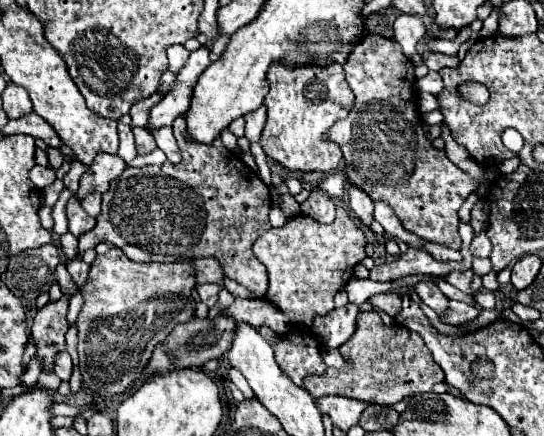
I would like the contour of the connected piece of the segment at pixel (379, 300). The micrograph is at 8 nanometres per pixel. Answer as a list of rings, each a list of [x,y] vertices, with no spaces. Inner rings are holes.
[[[380,293],[376,294],[368,299],[368,301],[376,308],[385,311],[388,315],[393,316],[393,309],[400,309],[399,299],[395,299],[400,296],[396,293]]]

